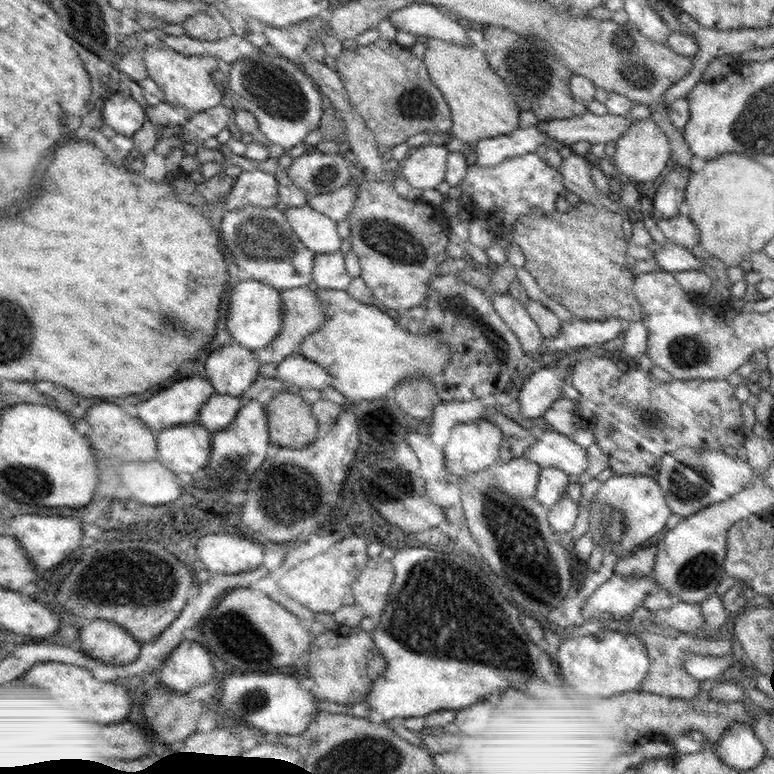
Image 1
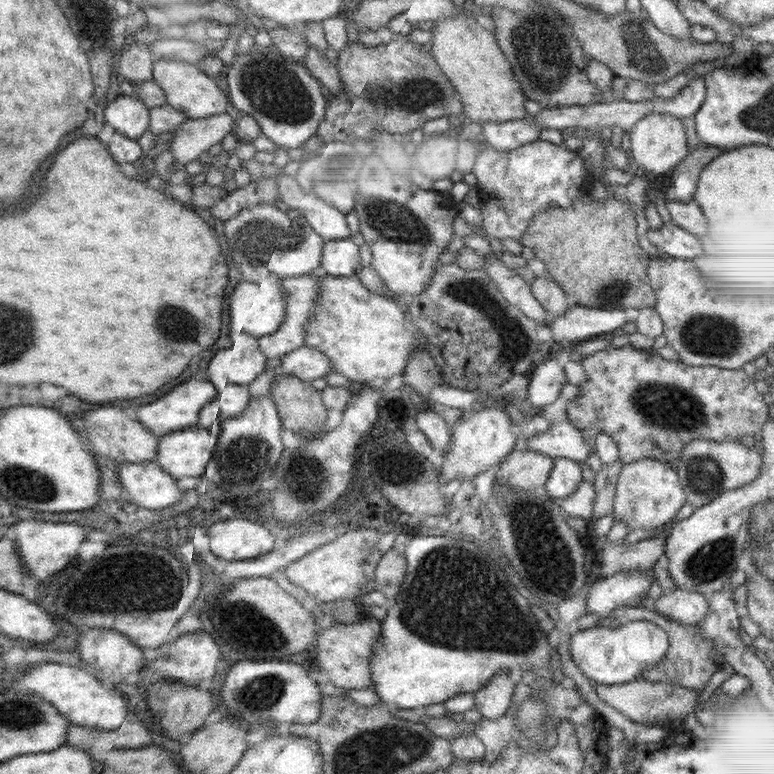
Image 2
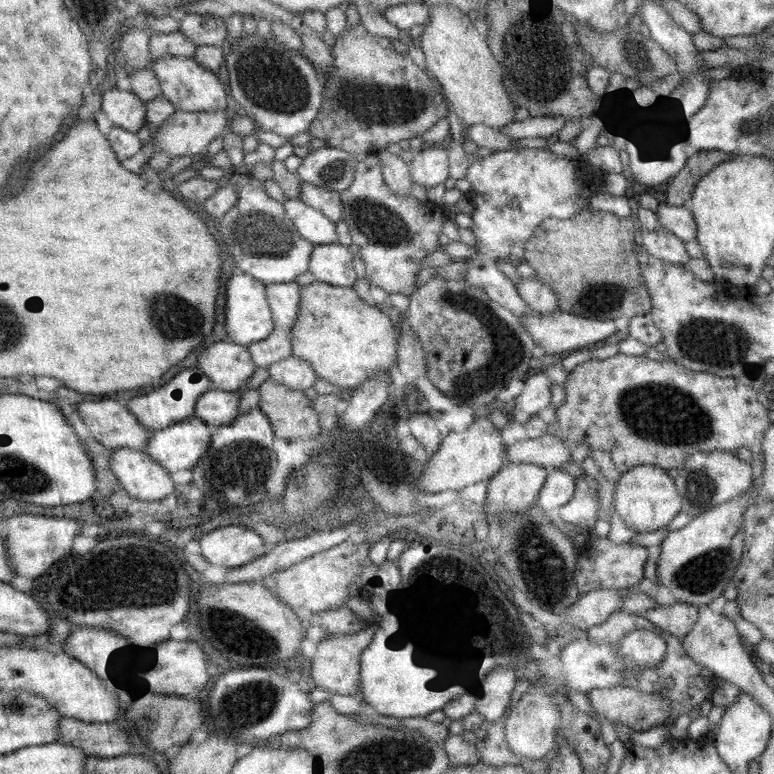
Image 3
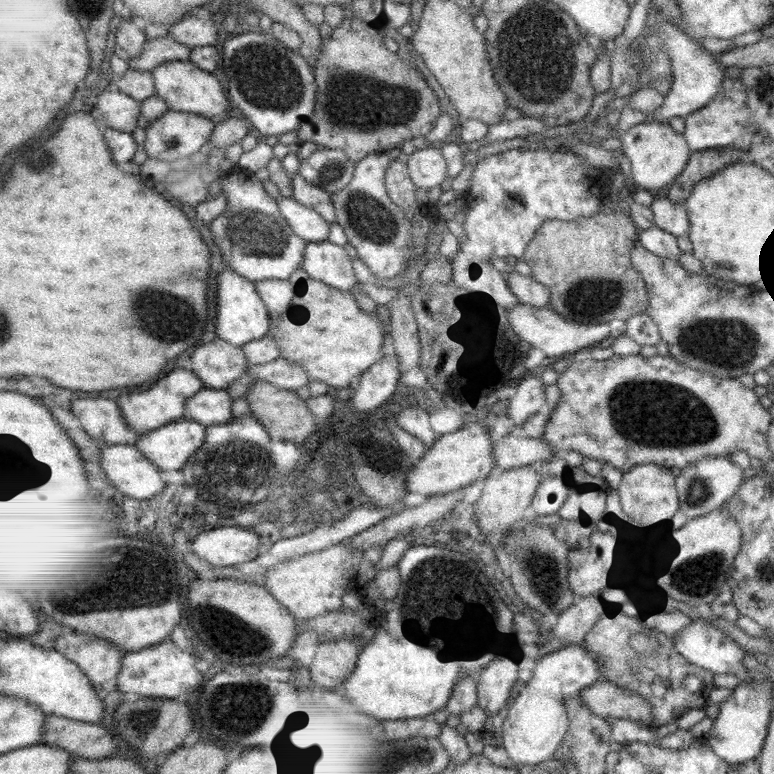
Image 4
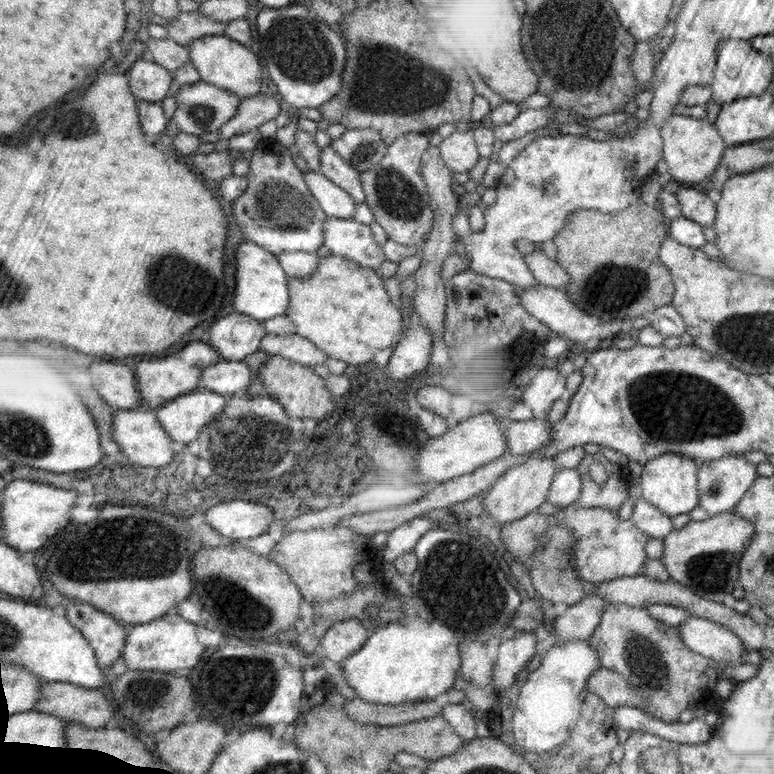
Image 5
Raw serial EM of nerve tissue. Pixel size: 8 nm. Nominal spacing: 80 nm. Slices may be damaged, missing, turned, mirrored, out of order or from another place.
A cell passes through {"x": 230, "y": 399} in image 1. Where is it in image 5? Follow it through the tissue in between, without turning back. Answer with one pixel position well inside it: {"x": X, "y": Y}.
{"x": 231, "y": 378}

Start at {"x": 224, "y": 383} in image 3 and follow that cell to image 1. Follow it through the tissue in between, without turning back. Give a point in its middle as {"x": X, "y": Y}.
{"x": 231, "y": 369}

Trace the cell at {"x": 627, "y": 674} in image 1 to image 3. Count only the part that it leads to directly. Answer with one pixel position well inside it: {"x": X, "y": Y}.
{"x": 531, "y": 726}

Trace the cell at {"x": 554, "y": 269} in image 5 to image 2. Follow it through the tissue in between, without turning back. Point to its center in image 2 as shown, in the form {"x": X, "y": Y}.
{"x": 549, "y": 294}

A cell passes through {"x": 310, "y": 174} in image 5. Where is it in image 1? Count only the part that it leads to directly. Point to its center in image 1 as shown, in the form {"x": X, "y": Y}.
{"x": 317, "y": 233}

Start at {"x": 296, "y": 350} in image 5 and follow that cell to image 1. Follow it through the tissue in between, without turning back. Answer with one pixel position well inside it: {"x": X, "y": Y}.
{"x": 295, "y": 369}

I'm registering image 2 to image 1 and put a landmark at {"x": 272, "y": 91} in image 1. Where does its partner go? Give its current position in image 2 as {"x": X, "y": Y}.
{"x": 281, "y": 95}

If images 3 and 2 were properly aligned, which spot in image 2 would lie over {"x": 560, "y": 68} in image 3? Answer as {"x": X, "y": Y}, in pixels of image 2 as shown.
{"x": 563, "y": 60}

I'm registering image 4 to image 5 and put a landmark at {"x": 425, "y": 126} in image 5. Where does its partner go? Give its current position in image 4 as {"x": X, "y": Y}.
{"x": 390, "y": 145}

